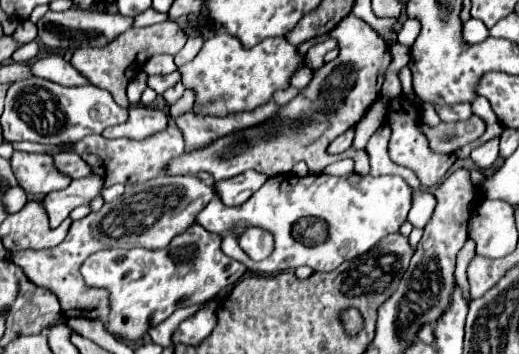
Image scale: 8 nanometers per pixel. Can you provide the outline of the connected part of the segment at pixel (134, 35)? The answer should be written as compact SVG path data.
M166 20L162 24L152 24L146 28L130 28L128 32L120 34L114 42L110 42L104 48L78 48L72 54L72 66L80 70L94 86L104 88L112 94L112 98L118 102L118 106L128 108L128 98L126 98L126 86L132 80L132 76L138 74L138 70L144 66L144 62L154 56L154 54L176 54L184 42L186 42L184 30L174 22Z

